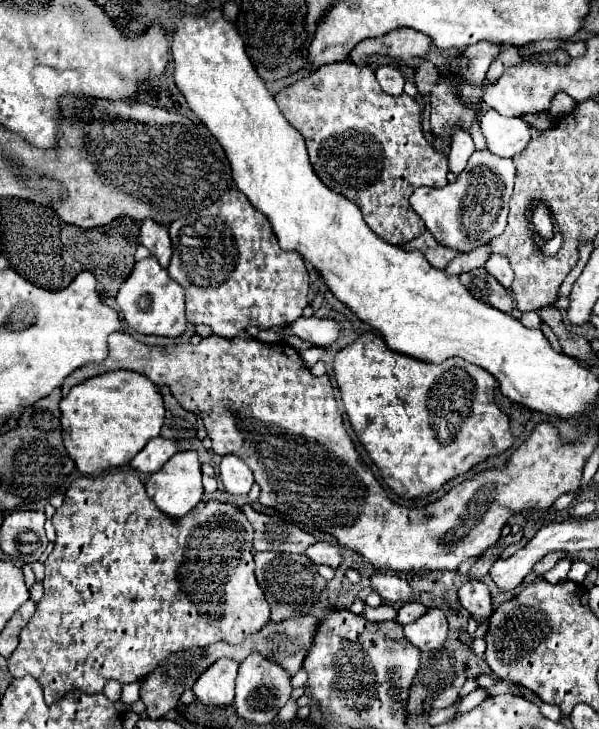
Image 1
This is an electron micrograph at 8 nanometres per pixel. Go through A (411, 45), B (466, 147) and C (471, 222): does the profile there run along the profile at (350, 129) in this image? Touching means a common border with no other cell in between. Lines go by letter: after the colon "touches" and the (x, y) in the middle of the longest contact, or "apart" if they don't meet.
A: touches (357, 65)
B: touches (447, 163)
C: touches (413, 209)

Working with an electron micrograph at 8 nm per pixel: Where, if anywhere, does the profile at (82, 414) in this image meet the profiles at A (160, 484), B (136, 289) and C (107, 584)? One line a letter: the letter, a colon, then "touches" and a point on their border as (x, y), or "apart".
A: apart
B: apart
C: touches (100, 473)

